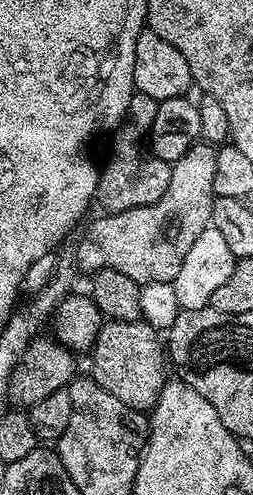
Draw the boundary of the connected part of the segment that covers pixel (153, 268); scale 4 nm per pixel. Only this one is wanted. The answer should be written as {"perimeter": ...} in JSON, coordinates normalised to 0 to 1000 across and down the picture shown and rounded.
{"perimeter":[[[787,287],[743,303],[743,311],[727,311],[727,319],[711,319],[680,333],[680,362],[664,368],[664,384],[648,384],[648,400],[632,400],[632,408],[601,408],[585,416],[553,416],[538,424],[490,424],[486,428],[439,428],[431,432],[391,434],[391,444],[360,457],[340,469],[340,479],[308,493],[308,525],[300,533],[312,543],[324,541],[344,554],[368,554],[403,547],[415,541],[427,545],[466,545],[486,554],[538,568],[553,576],[613,574],[617,570],[676,572],[696,554],[711,554],[711,535],[727,529],[727,519],[743,513],[743,503],[755,501],[759,489],[775,489],[775,481],[791,481],[791,473],[806,473],[806,465],[834,459],[838,446],[830,434],[838,432],[838,416],[846,414],[846,362],[854,360],[854,299],[850,293],[810,287]]]}

